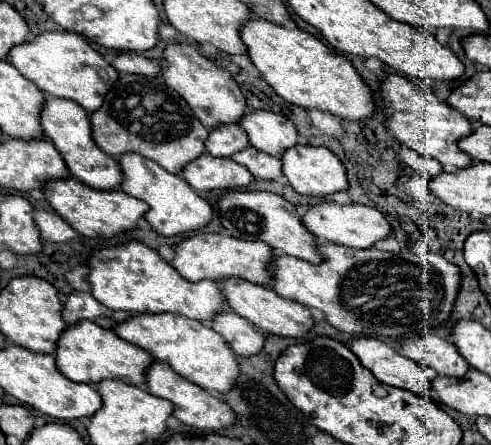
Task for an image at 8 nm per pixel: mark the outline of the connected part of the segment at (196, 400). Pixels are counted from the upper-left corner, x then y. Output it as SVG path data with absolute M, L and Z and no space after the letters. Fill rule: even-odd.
M153 361L147 367L145 383L147 383L147 389L149 389L151 395L157 395L161 399L171 401L173 403L173 417L177 417L181 423L185 423L189 427L195 427L195 429L221 429L221 427L229 427L235 421L235 415L233 415L231 407L225 401L221 401L219 397L209 395L199 385L183 379L169 365L165 365L161 361Z

